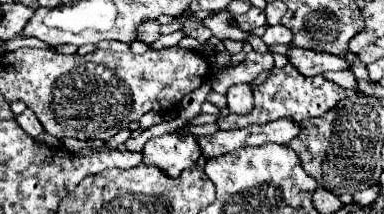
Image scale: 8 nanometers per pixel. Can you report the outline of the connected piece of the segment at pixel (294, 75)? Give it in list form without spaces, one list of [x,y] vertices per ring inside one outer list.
[[[291,65],[285,67],[273,67],[271,75],[261,83],[261,85],[253,85],[253,97],[255,97],[255,105],[253,111],[247,115],[227,115],[221,117],[215,125],[219,129],[241,129],[247,125],[261,125],[261,123],[269,123],[275,119],[293,119],[295,123],[307,121],[311,117],[319,117],[323,113],[327,113],[329,109],[333,109],[337,105],[337,101],[345,99],[347,95],[353,95],[353,89],[343,89],[339,85],[331,81],[327,81],[323,76],[317,75],[315,77],[303,77],[297,69],[291,69]]]

